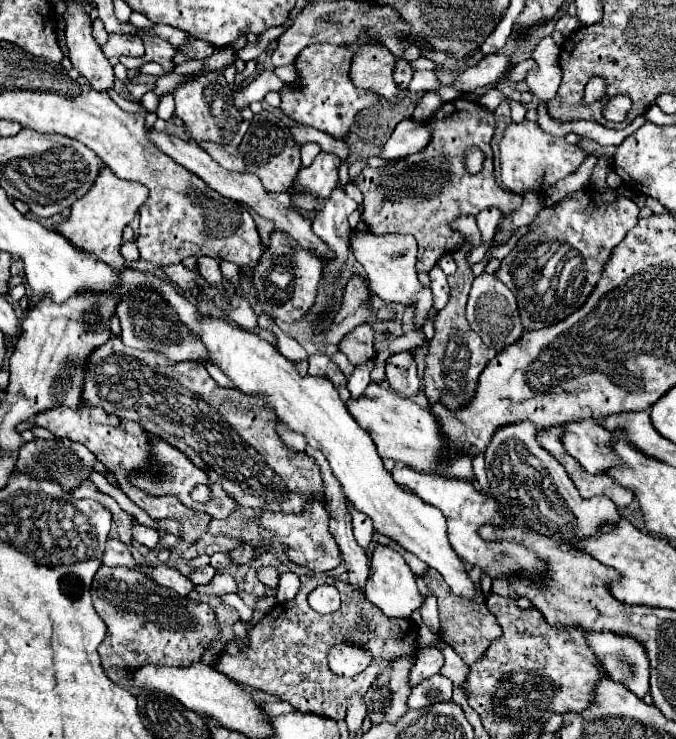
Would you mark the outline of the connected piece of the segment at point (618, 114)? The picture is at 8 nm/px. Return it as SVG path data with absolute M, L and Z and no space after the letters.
M618 95L618 97L612 97L608 99L606 107L604 107L604 117L608 121L624 121L624 117L628 115L630 111L630 99L626 95Z

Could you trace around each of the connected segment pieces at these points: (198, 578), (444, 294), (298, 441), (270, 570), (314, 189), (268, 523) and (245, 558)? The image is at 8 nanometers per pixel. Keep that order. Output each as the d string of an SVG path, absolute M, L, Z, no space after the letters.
M206 565L206 567L200 567L200 569L196 569L194 571L194 575L190 577L192 579L192 583L202 583L202 585L206 585L206 583L210 583L212 579L214 579L214 575L216 575L216 569L212 567L212 565Z
M432 267L428 275L430 275L430 289L434 293L434 305L436 309L442 309L448 301L448 289L450 289L446 283L446 275L440 267Z
M278 421L278 433L280 433L280 439L282 439L290 449L294 449L294 451L304 451L304 447L306 447L304 437L298 435L298 433L294 433L294 431L288 429L286 425L282 425L280 421Z
M262 567L260 573L258 573L260 581L270 587L270 589L276 589L278 583L280 583L280 573L278 573L278 567Z
M320 153L310 167L300 169L296 181L290 187L290 199L300 193L312 193L314 197L328 197L338 181L340 159L332 153Z
M322 503L308 505L304 515L284 515L284 513L274 513L274 511L262 511L260 517L256 517L252 521L262 525L264 529L272 531L280 543L288 545L286 553L288 553L290 561L294 561L294 563L306 565L308 569L312 569L316 573L324 573L324 571L330 571L340 565L340 549L338 549L332 533L328 531L328 511L324 509Z
M244 543L244 545L238 545L236 549L232 550L230 557L239 564L245 564L253 560L254 553L256 553L256 547L252 543Z

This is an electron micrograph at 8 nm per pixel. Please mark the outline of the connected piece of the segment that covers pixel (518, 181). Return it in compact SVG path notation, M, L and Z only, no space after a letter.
M532 121L510 123L500 141L502 181L504 181L506 189L510 189L514 193L524 193L524 191L546 193L546 191L550 191L560 179L576 173L580 163L586 157L588 157L588 153L582 147L566 143L564 137L548 135L546 131L542 131L542 127L538 123L532 123Z

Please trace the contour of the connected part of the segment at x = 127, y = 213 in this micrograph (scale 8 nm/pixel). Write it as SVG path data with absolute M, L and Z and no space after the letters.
M104 165L92 189L82 199L74 201L70 217L58 225L58 231L66 239L70 239L76 247L94 253L98 259L102 259L116 271L122 271L130 267L120 255L122 229L134 219L136 211L146 199L148 199L148 189L144 185L140 185L138 181L124 181Z

